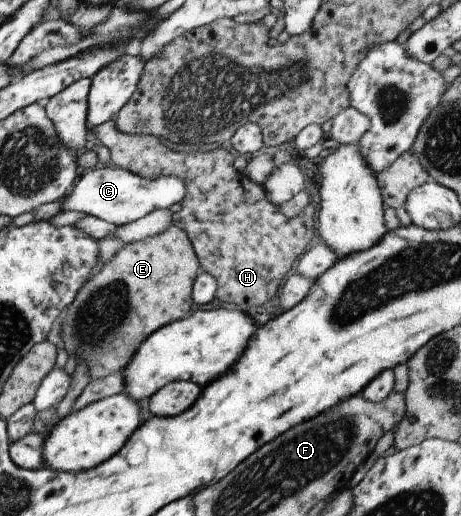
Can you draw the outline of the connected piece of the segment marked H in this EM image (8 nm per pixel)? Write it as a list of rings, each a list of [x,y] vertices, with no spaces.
[[[115,119],[93,129],[99,142],[109,148],[111,165],[131,171],[133,174],[155,180],[164,176],[174,176],[185,183],[186,193],[180,200],[181,210],[172,214],[172,224],[185,230],[200,262],[201,270],[211,274],[217,280],[216,296],[225,302],[247,302],[248,306],[261,306],[271,300],[285,274],[293,263],[307,252],[308,247],[315,242],[315,208],[311,202],[296,216],[285,216],[279,204],[267,200],[265,188],[262,184],[253,182],[243,171],[233,166],[233,155],[224,148],[214,151],[173,151],[164,146],[157,136],[142,134],[129,136],[119,132],[115,126]]]

